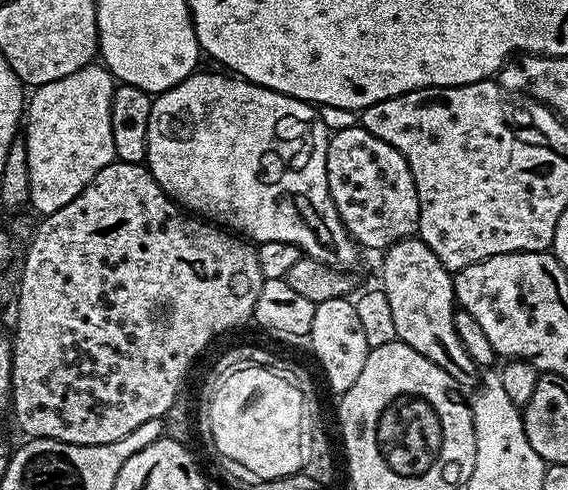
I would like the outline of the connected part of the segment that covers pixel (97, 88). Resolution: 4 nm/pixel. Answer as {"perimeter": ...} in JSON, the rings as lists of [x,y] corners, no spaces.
{"perimeter":[[[94,62],[59,78],[56,82],[38,85],[27,108],[27,126],[23,128],[27,146],[30,207],[46,216],[62,209],[76,198],[95,178],[95,174],[114,163],[114,139],[111,129],[111,98],[117,82],[109,69]]]}

